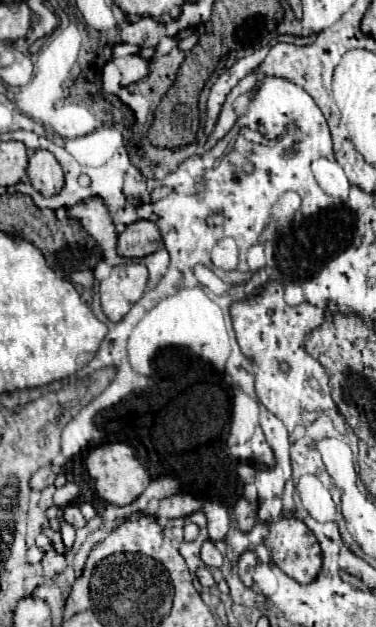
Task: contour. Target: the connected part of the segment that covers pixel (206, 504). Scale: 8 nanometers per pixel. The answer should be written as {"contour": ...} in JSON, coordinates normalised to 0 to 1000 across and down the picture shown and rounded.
{"contour":[[[540,799],[540,818],[551,825],[551,844],[561,860],[593,860],[609,844],[604,812],[582,799]]]}

